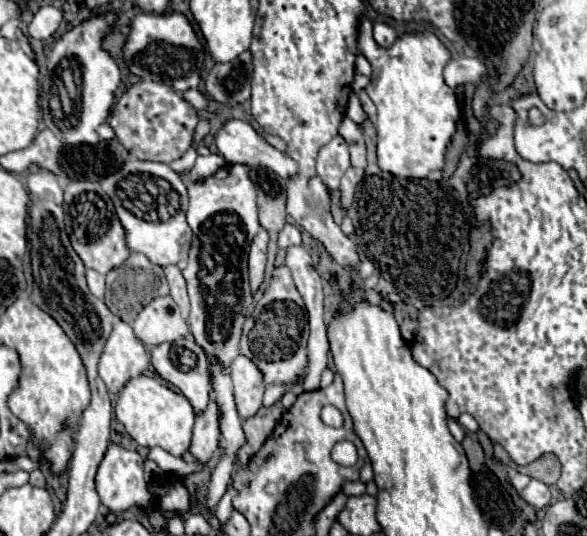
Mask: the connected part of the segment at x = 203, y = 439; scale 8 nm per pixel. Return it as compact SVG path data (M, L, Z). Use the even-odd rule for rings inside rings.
M215 389L209 391L209 405L207 409L195 417L195 429L193 429L193 441L191 441L191 453L199 461L207 461L211 453L219 447L221 431L219 431L219 407L215 399Z

